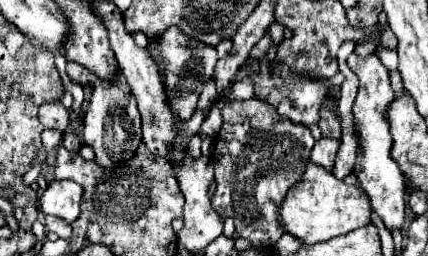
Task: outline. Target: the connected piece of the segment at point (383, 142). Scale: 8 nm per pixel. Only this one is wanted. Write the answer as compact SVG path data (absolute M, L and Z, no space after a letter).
M350 54L347 64L360 78L358 96L354 102L354 126L356 126L356 134L358 134L358 152L356 152L356 162L354 162L352 174L356 174L356 178L360 180L362 190L370 198L370 206L384 220L386 228L388 230L402 228L404 208L406 208L406 180L390 156L392 134L390 134L386 110L388 110L390 102L394 100L394 92L390 88L388 70L382 66L382 62L376 58L376 54L370 54L366 58L358 58L356 54Z

